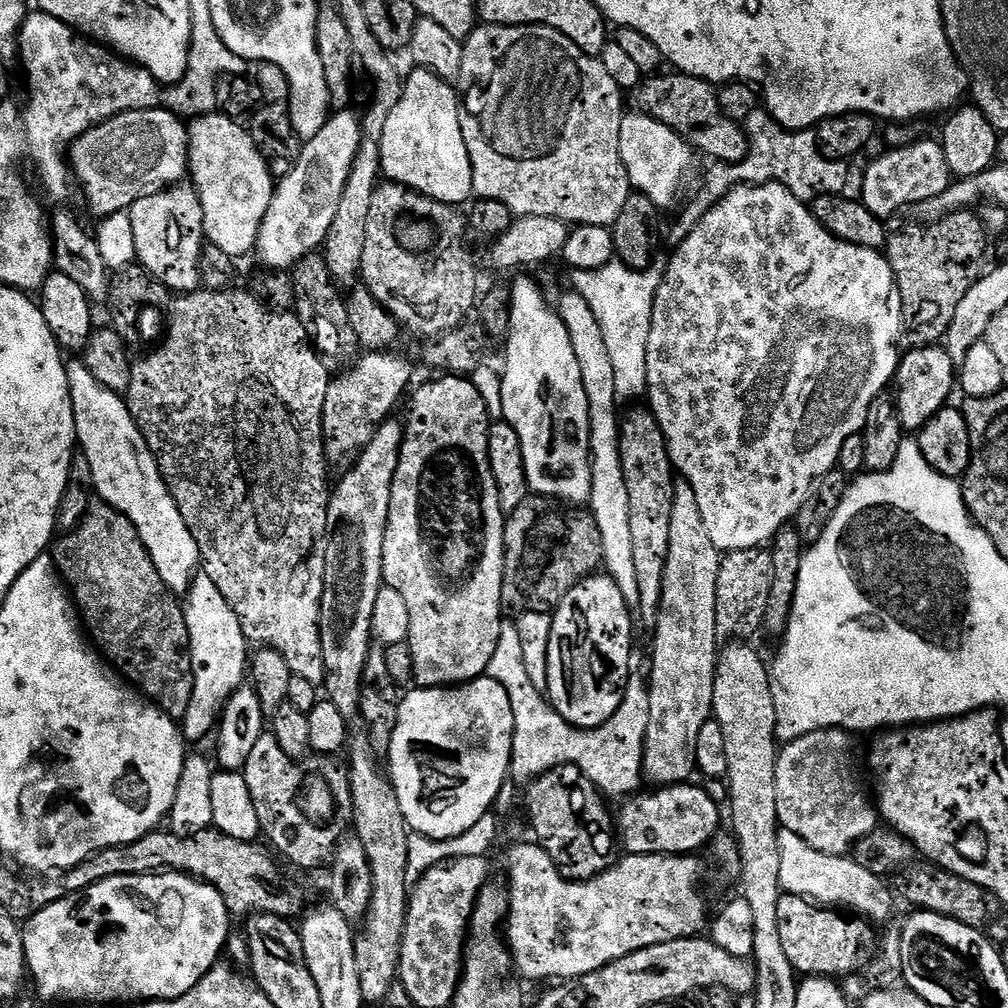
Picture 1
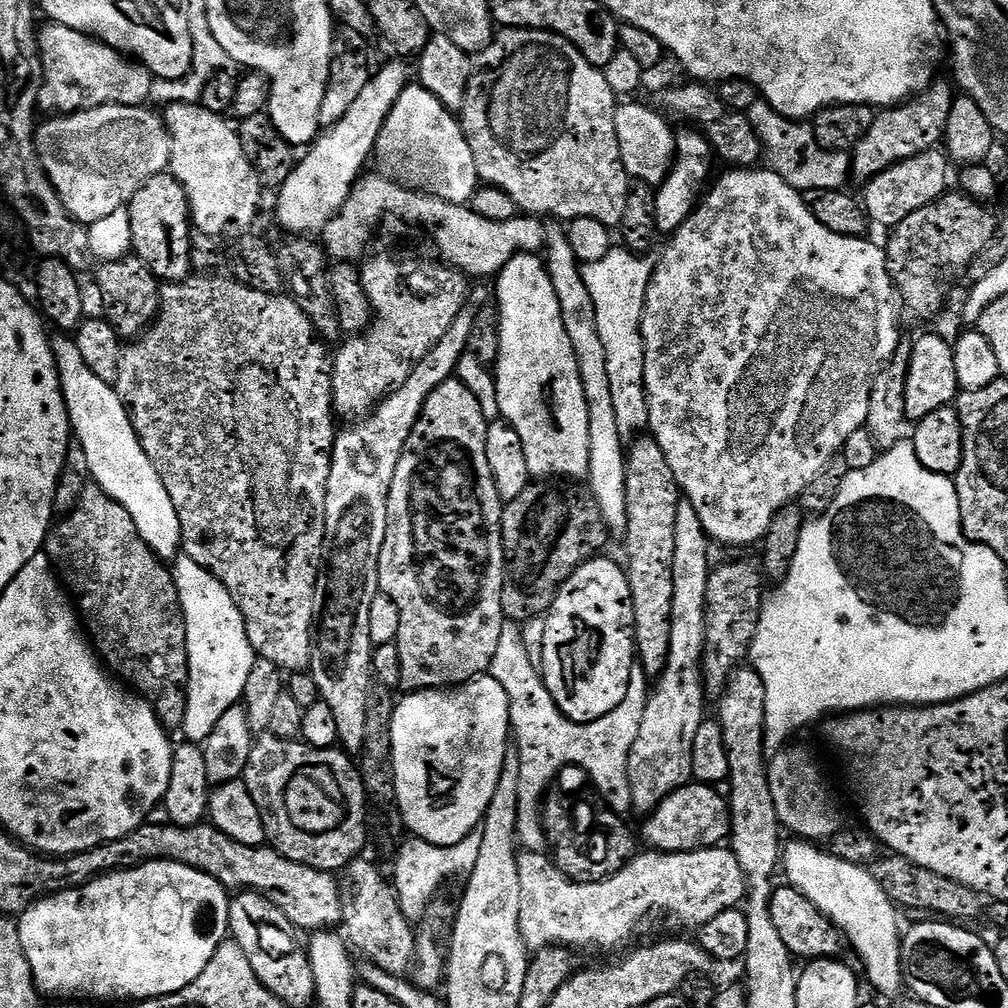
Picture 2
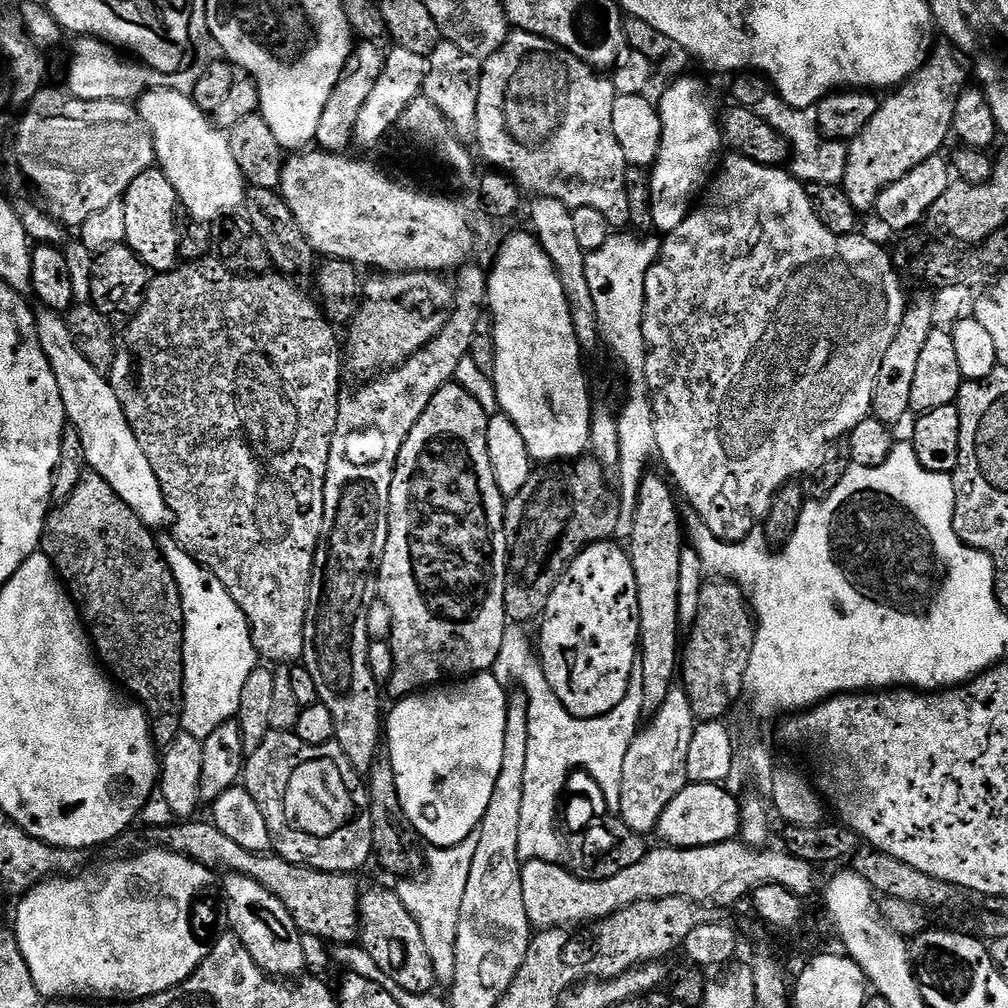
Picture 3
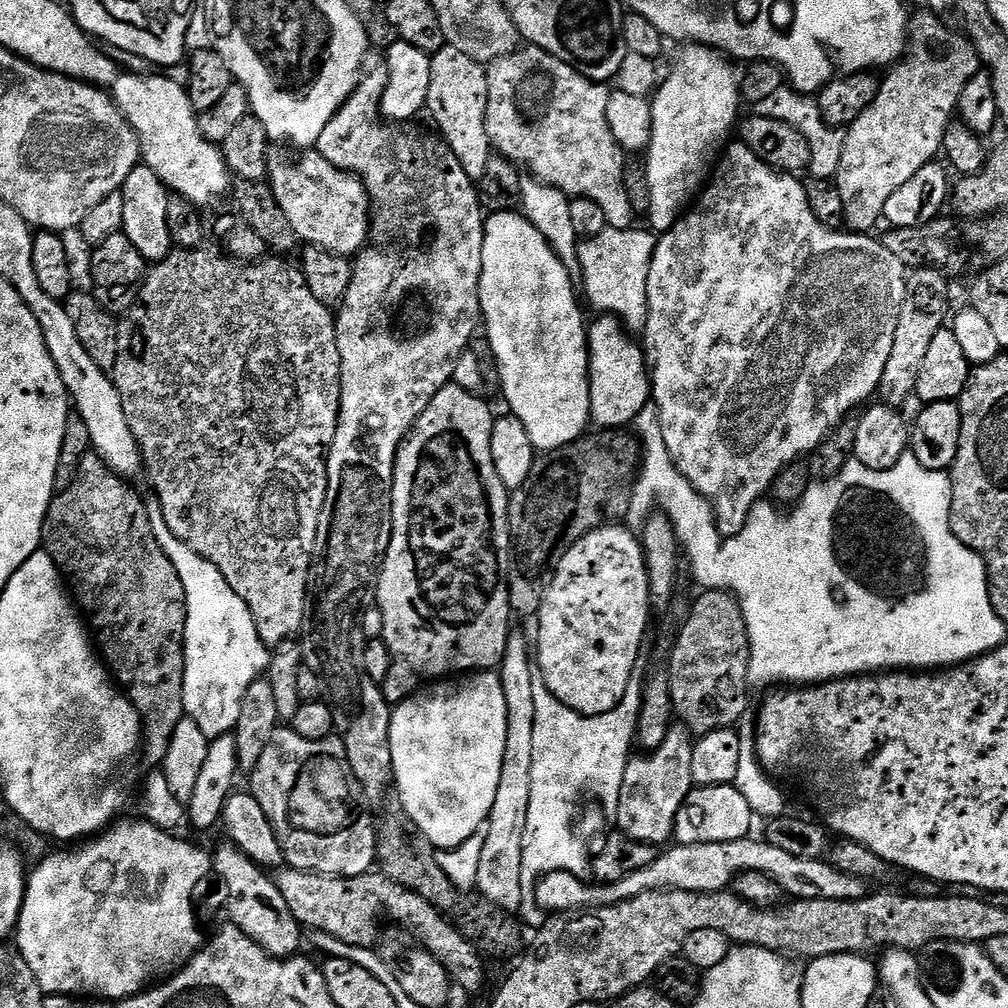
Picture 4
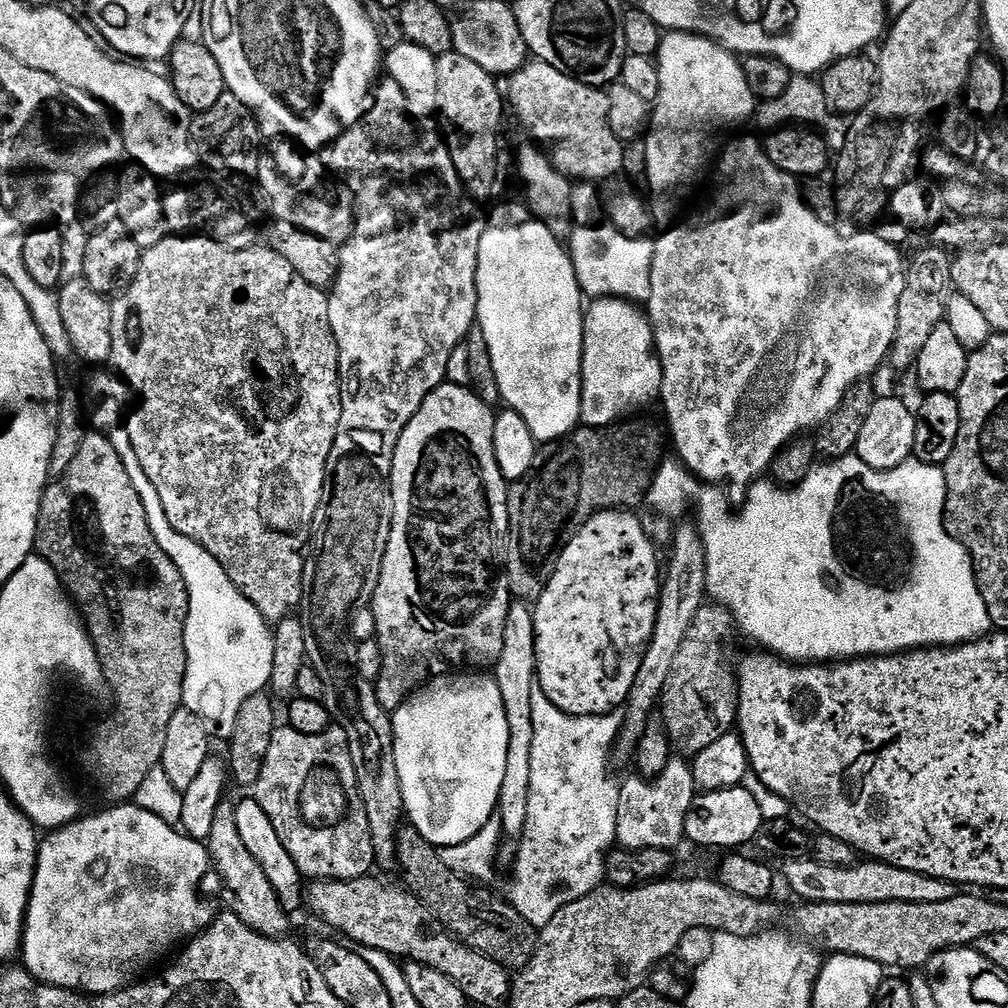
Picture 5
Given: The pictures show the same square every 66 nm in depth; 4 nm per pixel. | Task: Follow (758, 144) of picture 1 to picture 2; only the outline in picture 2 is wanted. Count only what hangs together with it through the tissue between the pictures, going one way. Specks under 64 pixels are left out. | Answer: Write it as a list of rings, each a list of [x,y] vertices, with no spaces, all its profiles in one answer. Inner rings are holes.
[[[763,98],[756,99],[746,115],[764,147],[762,160],[767,171],[778,174],[778,178],[785,180],[797,192],[803,194],[810,190],[841,190],[847,185],[844,183],[852,176],[851,155],[846,152],[827,152],[818,146],[811,123],[786,119]]]

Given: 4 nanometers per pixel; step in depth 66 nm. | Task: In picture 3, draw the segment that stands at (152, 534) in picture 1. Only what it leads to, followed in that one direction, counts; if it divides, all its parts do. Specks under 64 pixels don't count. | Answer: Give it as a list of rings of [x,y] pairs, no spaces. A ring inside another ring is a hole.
[[[43,306],[35,309],[36,329],[38,330],[38,342],[42,342],[42,354],[50,362],[50,370],[54,370],[54,382],[58,382],[58,394],[62,394],[62,406],[67,423],[78,430],[82,437],[82,450],[87,467],[97,472],[142,518],[142,522],[153,530],[167,525],[170,513],[162,486],[154,474],[154,466],[150,466],[150,458],[138,446],[138,438],[134,430],[128,425],[126,414],[114,394],[109,377],[103,372],[94,370],[82,350],[74,342],[74,334],[70,334],[70,326],[67,319],[61,313]]]

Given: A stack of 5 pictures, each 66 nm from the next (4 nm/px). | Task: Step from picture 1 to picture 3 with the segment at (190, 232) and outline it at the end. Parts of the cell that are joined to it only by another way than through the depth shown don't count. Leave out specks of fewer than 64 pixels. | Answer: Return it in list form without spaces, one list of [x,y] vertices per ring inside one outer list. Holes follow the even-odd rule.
[[[153,166],[146,169],[125,190],[122,206],[126,210],[126,243],[128,247],[142,258],[142,262],[153,273],[169,272],[181,263],[180,229],[176,220],[178,201],[174,186],[170,186],[170,178]]]

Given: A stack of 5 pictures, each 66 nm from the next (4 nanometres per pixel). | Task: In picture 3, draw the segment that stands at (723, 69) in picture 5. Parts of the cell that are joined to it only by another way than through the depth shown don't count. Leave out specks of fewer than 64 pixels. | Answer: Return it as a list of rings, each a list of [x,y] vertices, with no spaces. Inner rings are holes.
[[[696,76],[676,80],[658,100],[662,122],[662,142],[656,163],[650,169],[652,178],[652,213],[654,229],[667,234],[678,230],[698,197],[712,183],[718,171],[726,141],[716,108],[708,101],[708,88]]]

